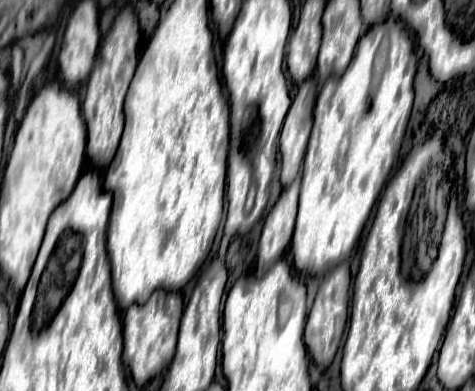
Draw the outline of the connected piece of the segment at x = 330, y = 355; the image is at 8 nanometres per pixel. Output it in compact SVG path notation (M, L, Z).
M340 264L324 276L318 296L314 300L312 312L306 322L306 346L308 346L308 352L312 354L312 360L322 370L326 370L332 364L338 352L342 334L348 324L348 316L350 316L350 272L348 272L348 264Z

